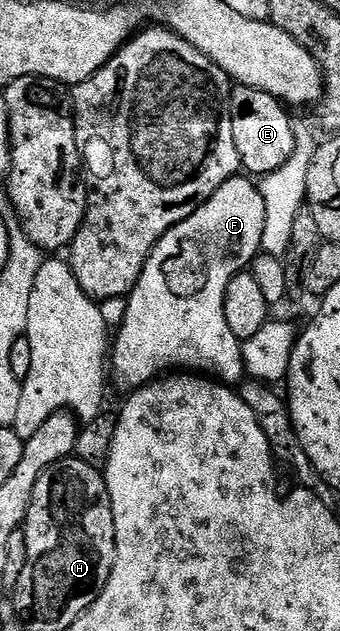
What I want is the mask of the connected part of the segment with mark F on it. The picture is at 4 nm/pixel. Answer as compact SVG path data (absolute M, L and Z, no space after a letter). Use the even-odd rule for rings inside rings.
M237 175L231 177L222 188L216 192L211 199L200 205L190 214L185 221L178 223L170 231L166 231L162 235L162 239L152 249L148 261L144 265L142 275L138 279L138 283L133 287L131 293L126 298L128 306L124 309L124 322L120 325L120 334L115 334L114 340L110 345L110 373L116 376L116 381L120 385L125 385L125 390L135 391L142 385L148 384L149 381L157 380L161 375L167 374L169 371L195 371L200 375L211 375L213 378L219 379L224 383L240 383L245 380L246 370L244 368L244 354L242 352L242 342L238 340L230 331L230 327L226 323L226 315L224 314L224 296L226 295L226 287L239 273L245 272L255 260L257 254L261 252L263 227L266 226L266 203L257 189L257 182L248 175Z

